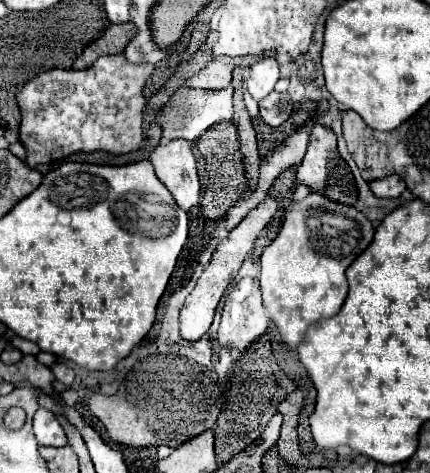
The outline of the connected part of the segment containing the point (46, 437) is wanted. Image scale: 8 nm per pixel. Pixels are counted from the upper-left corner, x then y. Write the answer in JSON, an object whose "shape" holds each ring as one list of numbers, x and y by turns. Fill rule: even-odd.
{"shape":[[38,409,34,415,34,435,40,445,46,447,64,447,68,443,64,429,60,427,58,419,48,409]]}

